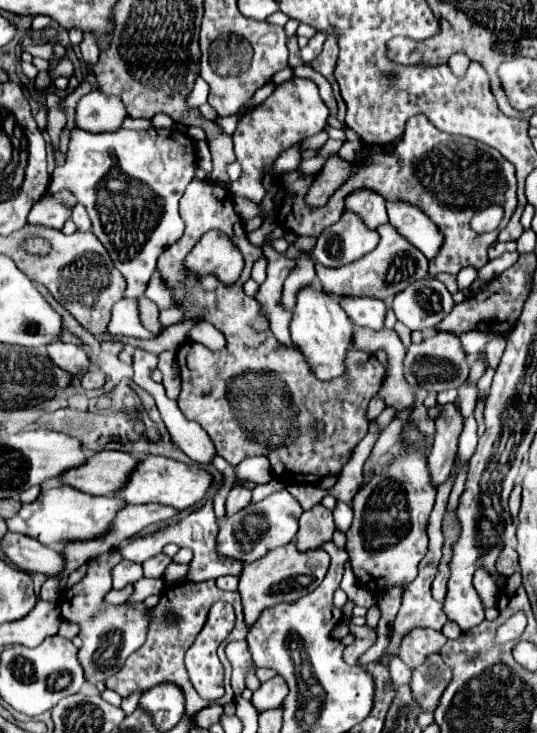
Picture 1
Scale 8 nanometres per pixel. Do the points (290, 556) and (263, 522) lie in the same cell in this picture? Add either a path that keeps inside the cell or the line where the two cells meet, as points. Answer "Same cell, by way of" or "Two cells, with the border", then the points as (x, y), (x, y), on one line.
Two cells, with the border (245, 563), (259, 560), (259, 558), (266, 556), (271, 550), (286, 546), (289, 542), (295, 540)

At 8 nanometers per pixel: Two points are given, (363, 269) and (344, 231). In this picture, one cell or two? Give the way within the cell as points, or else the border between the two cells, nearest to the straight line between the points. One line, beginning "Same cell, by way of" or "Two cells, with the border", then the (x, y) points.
Two cells, with the border (332, 268), (347, 267), (347, 264), (363, 259), (363, 256), (366, 256), (376, 248), (379, 238)

